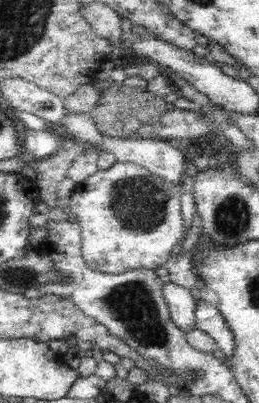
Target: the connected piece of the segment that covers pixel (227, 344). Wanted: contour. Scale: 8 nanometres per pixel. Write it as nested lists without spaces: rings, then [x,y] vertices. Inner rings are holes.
[[[199,299],[195,316],[196,327],[211,336],[216,346],[225,353],[227,360],[230,360],[234,355],[236,342],[233,331],[220,313],[220,309]]]

